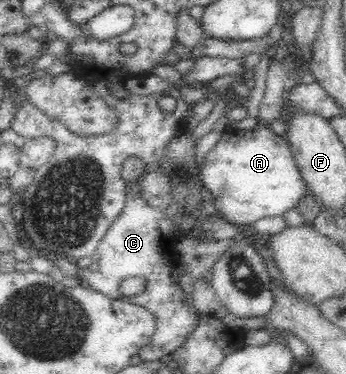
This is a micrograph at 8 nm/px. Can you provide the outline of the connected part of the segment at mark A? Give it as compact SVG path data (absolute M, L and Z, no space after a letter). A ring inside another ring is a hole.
M258 124L249 131L239 131L239 133L225 131L223 137L221 136L213 148L205 154L199 169L203 186L213 196L218 215L239 228L255 223L261 217L282 216L285 211L293 209L309 193L309 188L303 182L299 168L295 165L291 148L287 147L283 135L275 134L267 125Z

